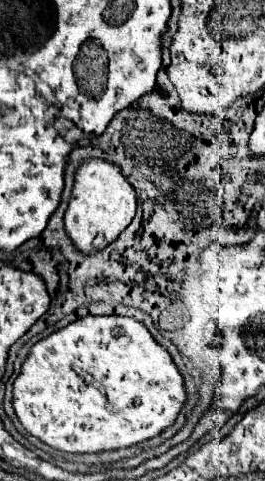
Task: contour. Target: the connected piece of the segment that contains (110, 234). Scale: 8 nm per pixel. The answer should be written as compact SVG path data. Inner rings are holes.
M91 159L83 167L79 167L75 175L75 187L65 213L65 231L81 255L99 253L109 243L119 239L123 229L127 229L127 225L135 217L135 207L135 191L127 183L127 179L123 179L119 167Z

